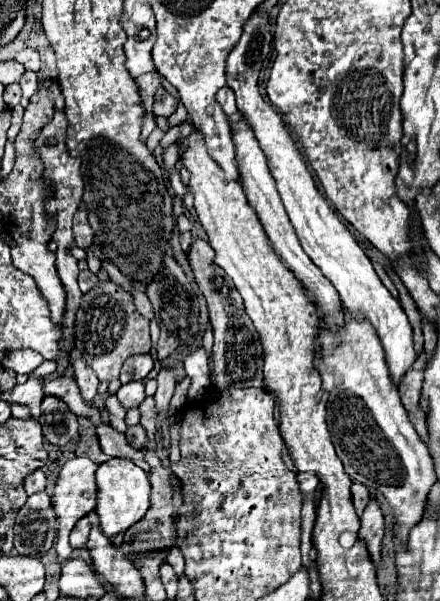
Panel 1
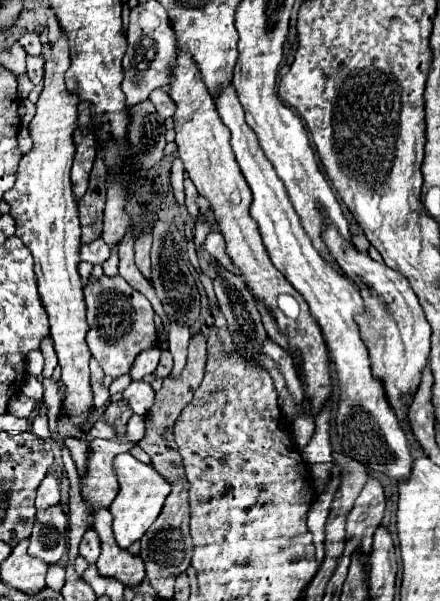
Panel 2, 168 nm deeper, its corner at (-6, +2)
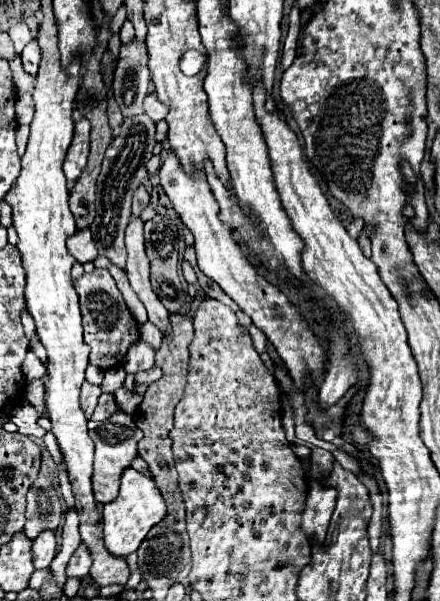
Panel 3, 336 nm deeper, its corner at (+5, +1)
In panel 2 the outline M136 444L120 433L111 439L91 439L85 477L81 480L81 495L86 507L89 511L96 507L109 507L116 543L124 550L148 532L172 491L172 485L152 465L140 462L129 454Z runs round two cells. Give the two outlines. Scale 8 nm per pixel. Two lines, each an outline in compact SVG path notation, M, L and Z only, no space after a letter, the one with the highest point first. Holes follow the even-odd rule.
M120 433L111 439L98 437L89 441L90 453L88 455L85 477L81 480L81 495L89 511L94 510L96 507L110 507L120 488L113 466L114 460L120 453L129 453L136 444L136 442L128 440L124 434Z
M120 453L116 456L113 466L120 488L109 510L113 517L116 543L126 550L134 542L140 541L157 520L157 516L160 516L165 500L172 491L172 485L158 474L152 465L140 462L129 453Z

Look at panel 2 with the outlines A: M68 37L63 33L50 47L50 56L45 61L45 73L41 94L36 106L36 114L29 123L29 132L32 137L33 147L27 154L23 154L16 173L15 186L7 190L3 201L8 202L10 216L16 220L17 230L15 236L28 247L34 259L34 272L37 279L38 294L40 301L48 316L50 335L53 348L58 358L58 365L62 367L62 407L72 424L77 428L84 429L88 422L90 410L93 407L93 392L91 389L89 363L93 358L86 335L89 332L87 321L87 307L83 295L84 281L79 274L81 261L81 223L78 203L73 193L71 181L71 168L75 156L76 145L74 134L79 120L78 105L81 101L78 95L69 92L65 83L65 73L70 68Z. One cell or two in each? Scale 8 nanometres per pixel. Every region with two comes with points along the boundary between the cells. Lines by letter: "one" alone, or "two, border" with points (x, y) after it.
A: one

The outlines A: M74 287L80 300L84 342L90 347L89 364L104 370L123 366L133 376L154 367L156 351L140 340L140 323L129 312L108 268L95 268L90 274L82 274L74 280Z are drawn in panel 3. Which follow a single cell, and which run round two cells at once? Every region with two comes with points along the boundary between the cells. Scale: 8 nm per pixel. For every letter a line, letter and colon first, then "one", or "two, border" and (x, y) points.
A: two, border (139, 340), (124, 354), (122, 365)

